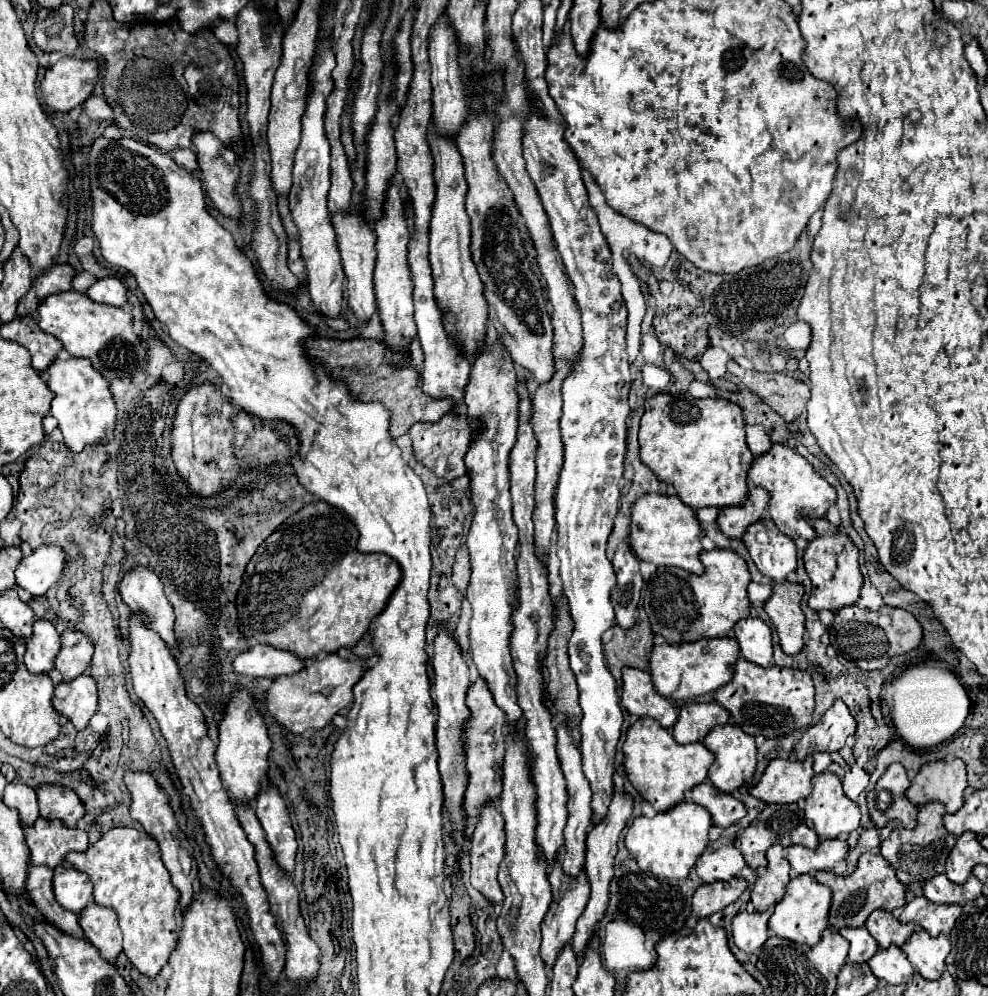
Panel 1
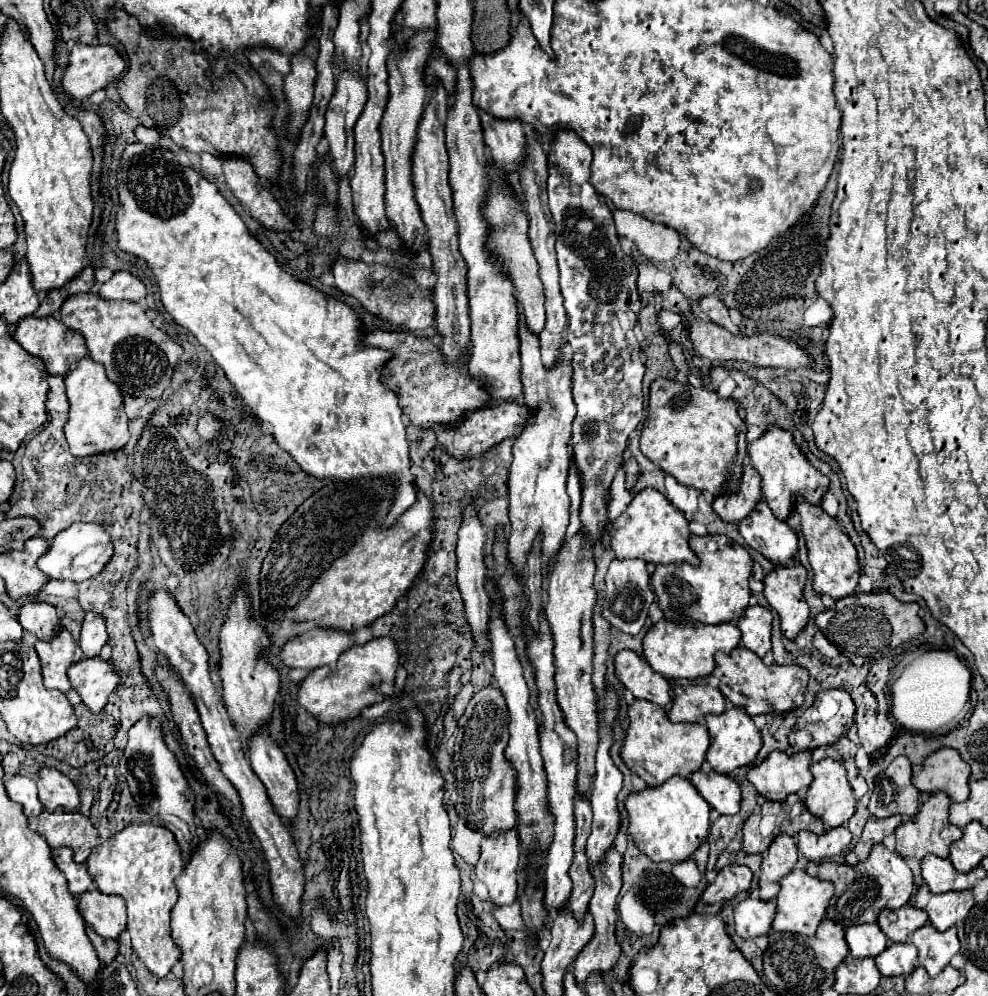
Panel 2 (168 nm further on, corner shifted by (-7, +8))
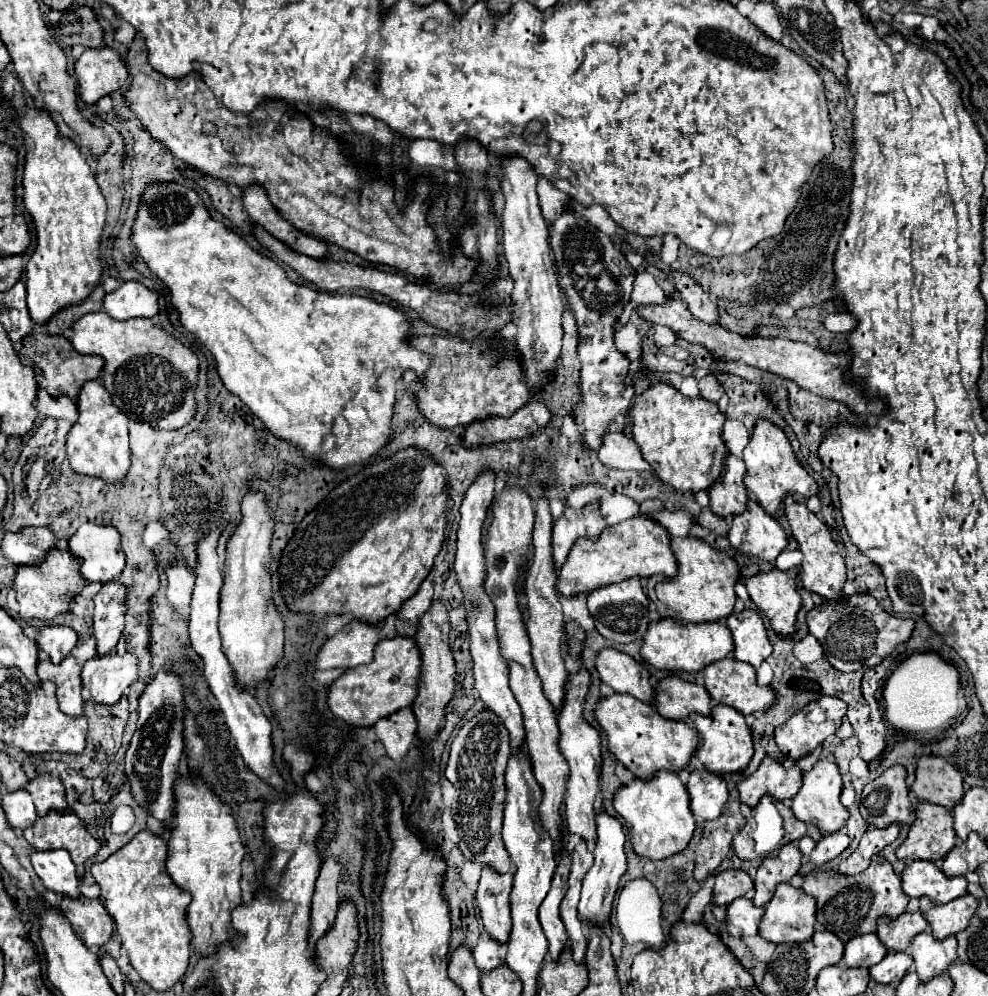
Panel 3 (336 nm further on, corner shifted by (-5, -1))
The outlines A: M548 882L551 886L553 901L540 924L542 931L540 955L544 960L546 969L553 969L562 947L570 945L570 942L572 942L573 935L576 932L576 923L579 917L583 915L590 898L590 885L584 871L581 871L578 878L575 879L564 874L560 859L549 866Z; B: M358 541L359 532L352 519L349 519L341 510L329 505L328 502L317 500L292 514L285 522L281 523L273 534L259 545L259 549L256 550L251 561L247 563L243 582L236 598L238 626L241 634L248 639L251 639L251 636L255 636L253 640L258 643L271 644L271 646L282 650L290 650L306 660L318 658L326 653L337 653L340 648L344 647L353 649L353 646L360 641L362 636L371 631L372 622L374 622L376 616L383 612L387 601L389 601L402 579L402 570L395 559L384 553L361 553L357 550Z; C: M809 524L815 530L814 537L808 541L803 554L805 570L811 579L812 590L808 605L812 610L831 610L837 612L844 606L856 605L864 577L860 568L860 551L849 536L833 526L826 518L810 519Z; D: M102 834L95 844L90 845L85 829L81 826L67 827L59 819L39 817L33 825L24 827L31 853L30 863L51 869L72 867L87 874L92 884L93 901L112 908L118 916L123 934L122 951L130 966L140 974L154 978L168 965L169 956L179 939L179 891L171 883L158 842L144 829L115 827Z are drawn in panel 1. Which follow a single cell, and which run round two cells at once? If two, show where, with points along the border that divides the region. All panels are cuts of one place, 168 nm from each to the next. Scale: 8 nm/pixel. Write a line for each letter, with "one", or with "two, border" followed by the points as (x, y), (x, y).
A: one
B: one
C: one
D: two, border (89, 844), (86, 850), (74, 850), (65, 857), (70, 866)

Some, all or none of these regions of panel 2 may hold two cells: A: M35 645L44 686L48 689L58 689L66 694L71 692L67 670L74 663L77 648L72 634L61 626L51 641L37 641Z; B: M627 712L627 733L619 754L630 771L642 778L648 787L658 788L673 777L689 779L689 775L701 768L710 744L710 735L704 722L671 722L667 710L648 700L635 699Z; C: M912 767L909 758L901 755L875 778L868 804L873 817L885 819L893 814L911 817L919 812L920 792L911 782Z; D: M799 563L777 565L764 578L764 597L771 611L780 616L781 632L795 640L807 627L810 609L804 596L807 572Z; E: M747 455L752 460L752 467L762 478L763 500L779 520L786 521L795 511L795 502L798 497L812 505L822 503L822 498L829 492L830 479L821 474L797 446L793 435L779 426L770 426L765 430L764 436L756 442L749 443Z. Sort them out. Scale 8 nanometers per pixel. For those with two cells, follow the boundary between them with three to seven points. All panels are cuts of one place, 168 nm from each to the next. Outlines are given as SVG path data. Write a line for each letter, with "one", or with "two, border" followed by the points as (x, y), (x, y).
A: one
B: one
C: one
D: one
E: one

